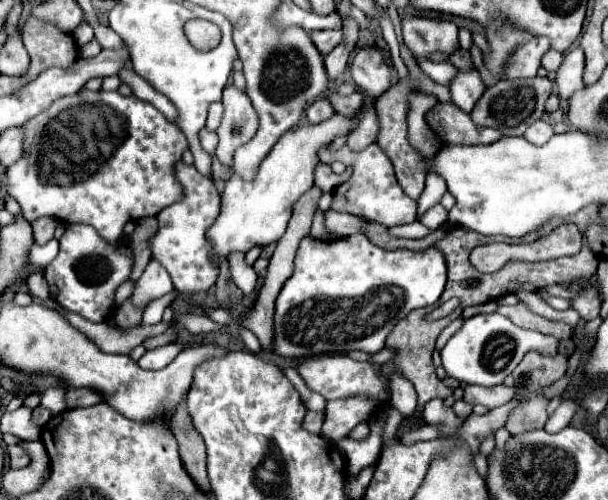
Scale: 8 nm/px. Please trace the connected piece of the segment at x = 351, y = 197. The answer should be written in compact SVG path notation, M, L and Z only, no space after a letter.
M372 143L370 147L366 147L360 153L350 151L348 147L342 147L340 151L330 151L330 149L322 149L320 153L320 161L322 163L332 163L332 161L342 161L348 167L352 167L352 177L348 179L348 183L342 183L340 187L334 189L334 199L330 209L332 211L340 211L340 213L352 213L358 217L364 217L368 221L380 223L384 227L394 227L394 225L404 225L404 223L412 223L416 221L416 201L410 199L404 189L400 187L396 175L394 175L394 167L392 161L388 159L388 155L376 145Z

